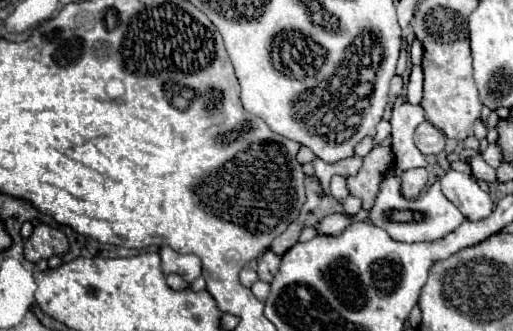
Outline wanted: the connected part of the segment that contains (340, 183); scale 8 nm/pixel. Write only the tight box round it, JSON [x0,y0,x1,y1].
[331,176,349,200]

